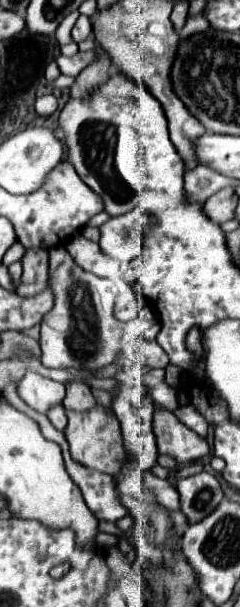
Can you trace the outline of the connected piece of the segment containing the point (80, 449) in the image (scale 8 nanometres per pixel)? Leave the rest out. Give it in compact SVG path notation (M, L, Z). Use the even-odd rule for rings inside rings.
M96 406L94 410L84 412L84 414L70 412L64 436L66 436L68 444L70 444L70 454L72 454L74 462L78 462L78 464L82 464L86 468L110 474L110 476L120 474L120 470L124 466L124 460L128 456L126 456L124 444L122 444L120 424L118 424L118 420L116 420L114 414L110 414L102 406Z

